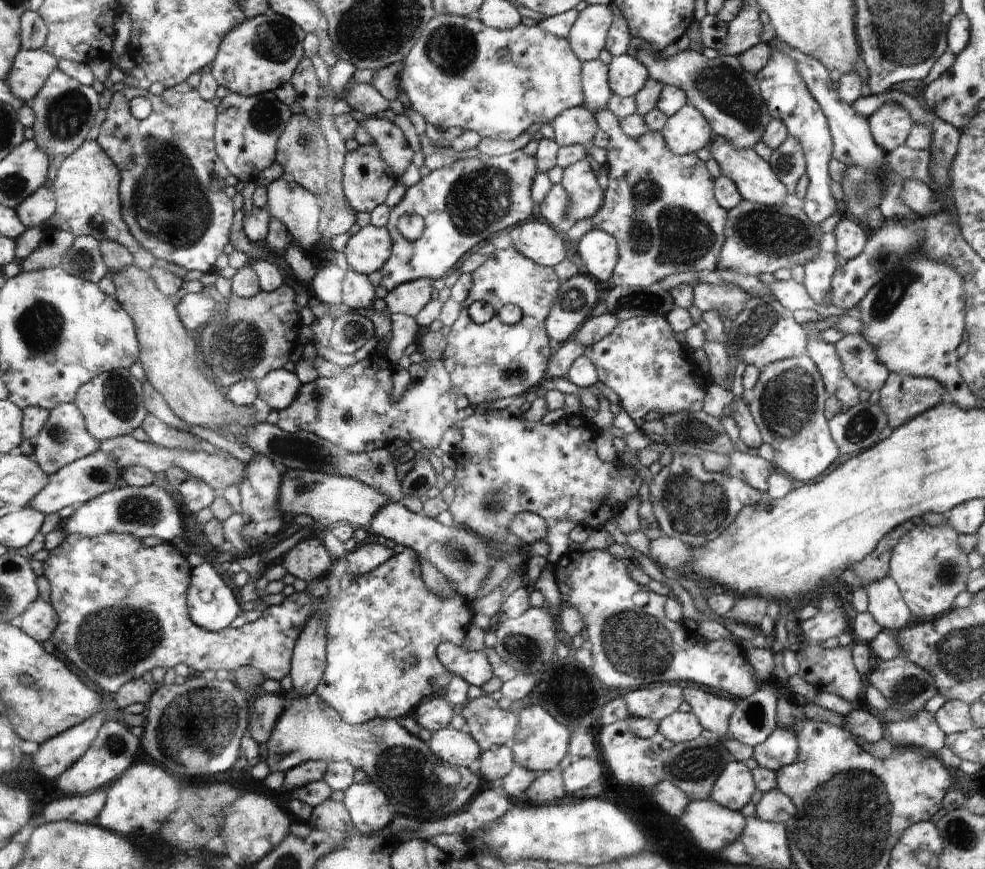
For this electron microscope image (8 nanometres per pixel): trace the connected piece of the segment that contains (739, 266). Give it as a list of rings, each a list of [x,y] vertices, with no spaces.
[[[742,199],[740,204],[730,209],[728,224],[725,226],[725,244],[722,245],[718,257],[720,265],[717,270],[730,270],[744,276],[757,276],[759,274],[772,274],[780,268],[792,269],[796,265],[804,266],[818,256],[822,242],[820,225],[810,221],[804,210],[783,203],[780,206],[764,206]]]

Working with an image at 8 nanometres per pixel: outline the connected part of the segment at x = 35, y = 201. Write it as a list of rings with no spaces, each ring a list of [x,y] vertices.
[[[42,187],[36,194],[24,201],[17,210],[26,226],[31,228],[47,227],[48,220],[58,214],[58,196],[54,188]]]

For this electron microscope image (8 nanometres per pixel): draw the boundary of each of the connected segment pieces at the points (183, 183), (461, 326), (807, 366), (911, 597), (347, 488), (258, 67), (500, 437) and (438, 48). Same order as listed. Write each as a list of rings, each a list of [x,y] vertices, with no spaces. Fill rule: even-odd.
[[[182,83],[178,86],[166,89],[161,95],[154,95],[147,89],[138,87],[126,86],[121,91],[114,93],[111,105],[107,109],[107,118],[102,126],[101,133],[98,137],[99,142],[105,148],[106,152],[114,158],[114,162],[117,162],[118,166],[122,170],[122,186],[121,195],[124,205],[124,214],[126,222],[129,223],[129,227],[134,233],[134,236],[146,247],[148,250],[154,251],[154,254],[162,260],[173,262],[180,266],[184,266],[187,270],[200,270],[200,272],[213,272],[216,271],[215,266],[218,262],[218,258],[222,256],[226,246],[230,244],[230,238],[232,238],[232,226],[234,226],[234,217],[237,214],[237,208],[235,199],[231,198],[224,192],[224,189],[218,192],[212,190],[212,184],[214,180],[224,181],[231,172],[229,166],[226,166],[225,160],[221,157],[217,151],[217,124],[219,117],[219,107],[214,106],[210,100],[206,100],[202,94],[200,94],[199,88],[194,88],[190,84]],[[136,96],[145,96],[152,102],[153,111],[151,115],[145,119],[138,120],[134,114],[132,114],[132,100]]]
[[[512,246],[495,249],[492,256],[471,275],[468,298],[461,302],[460,316],[450,327],[441,359],[452,375],[453,393],[465,396],[470,405],[480,408],[490,406],[490,402],[504,396],[522,395],[522,392],[538,386],[548,372],[546,364],[549,364],[552,348],[545,322],[561,286],[553,267],[535,263]],[[477,300],[488,302],[494,308],[494,316],[483,324],[474,322],[468,313],[469,306]],[[506,304],[520,309],[521,319],[517,323],[504,324],[498,318],[498,310]]]
[[[809,355],[790,357],[767,364],[748,393],[748,408],[760,429],[764,443],[774,448],[773,463],[798,482],[810,482],[824,475],[841,454],[824,418],[826,391],[817,364]]]
[[[949,517],[940,526],[912,526],[898,544],[892,549],[889,562],[889,576],[898,584],[900,594],[911,616],[918,620],[929,620],[948,613],[956,597],[968,589],[969,574],[968,555],[958,544],[957,530],[950,523]]]
[[[302,469],[283,470],[279,494],[284,500],[285,511],[295,515],[308,514],[322,530],[336,522],[348,522],[356,529],[367,529],[377,513],[392,501],[381,491],[353,478]]]
[[[270,9],[266,10],[264,14],[246,19],[244,24],[238,26],[236,30],[226,36],[211,70],[218,82],[231,93],[243,94],[249,97],[275,91],[292,80],[298,65],[301,64],[302,58],[305,57],[304,46],[302,45],[305,36],[305,31],[301,29],[300,25],[281,14],[272,12]]]
[[[488,412],[460,419],[454,428],[460,432],[462,438],[447,457],[454,469],[451,484],[455,496],[449,506],[453,524],[458,528],[464,526],[466,530],[474,530],[474,534],[480,534],[485,541],[494,545],[495,542],[492,540],[504,536],[504,532],[496,534],[496,530],[506,528],[506,532],[511,532],[514,516],[518,518],[518,514],[522,513],[537,514],[548,526],[545,538],[550,546],[547,562],[552,566],[558,558],[570,550],[571,539],[568,538],[568,534],[572,528],[584,526],[592,531],[602,528],[608,520],[616,518],[623,511],[626,500],[636,496],[640,488],[640,478],[617,474],[616,466],[621,464],[618,462],[606,464],[598,458],[598,454],[590,454],[596,450],[596,444],[592,440],[592,430],[588,424],[584,424],[582,416],[565,415],[556,423],[544,425],[541,421],[531,422],[521,416],[505,419],[495,417],[495,413]]]
[[[437,14],[433,20],[426,25],[424,32],[413,44],[413,48],[401,65],[399,65],[399,88],[408,97],[410,106],[421,114],[426,123],[436,126],[440,130],[451,127],[460,126],[465,130],[473,130],[481,134],[481,138],[493,138],[511,141],[528,130],[532,124],[536,122],[548,124],[556,120],[560,116],[560,112],[564,112],[566,108],[576,108],[584,106],[584,83],[582,79],[583,63],[577,57],[576,52],[572,52],[569,40],[557,37],[550,32],[542,30],[537,25],[526,26],[520,24],[510,30],[500,30],[490,26],[486,26],[480,19],[475,16],[462,17],[454,14]]]

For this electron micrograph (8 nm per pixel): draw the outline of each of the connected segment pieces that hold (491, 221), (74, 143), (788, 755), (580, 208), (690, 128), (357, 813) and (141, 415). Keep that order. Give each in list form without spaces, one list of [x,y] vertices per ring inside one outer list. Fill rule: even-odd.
[[[522,149],[498,157],[474,152],[467,159],[449,161],[442,168],[433,170],[428,176],[422,177],[417,184],[408,187],[402,200],[390,209],[389,221],[385,226],[392,235],[393,254],[379,270],[382,275],[381,285],[390,292],[398,285],[418,279],[426,278],[432,282],[438,280],[448,270],[452,270],[456,262],[476,244],[484,243],[484,240],[492,240],[490,236],[496,236],[498,232],[506,232],[506,228],[512,228],[528,220],[534,208],[530,198],[530,182],[536,176],[536,161],[535,157],[526,156]],[[404,214],[418,214],[424,219],[424,230],[417,240],[408,241],[396,228],[398,218]]]
[[[58,68],[32,102],[32,106],[37,114],[34,126],[36,142],[58,163],[77,153],[88,141],[88,134],[92,132],[100,114],[100,94],[96,88],[82,84],[64,69]]]
[[[776,726],[770,736],[753,748],[753,758],[759,767],[764,767],[776,772],[796,762],[801,756],[801,744],[798,739],[796,726]]]
[[[586,160],[563,169],[560,184],[569,194],[570,206],[566,218],[569,225],[596,216],[598,209],[604,206],[606,190],[602,189],[602,182],[598,182],[598,171]]]
[[[686,103],[674,116],[669,116],[661,134],[674,154],[689,155],[710,145],[714,136],[704,115]]]
[[[371,781],[352,783],[344,794],[343,802],[352,816],[354,832],[376,834],[391,824],[385,791]]]
[[[131,369],[105,372],[80,389],[75,402],[86,417],[90,434],[102,441],[132,434],[149,417],[142,381]]]

